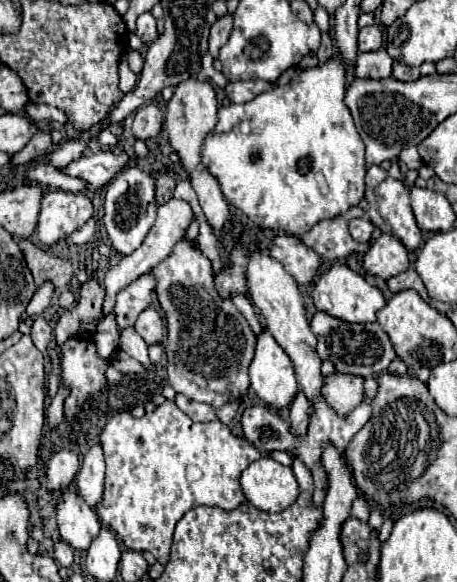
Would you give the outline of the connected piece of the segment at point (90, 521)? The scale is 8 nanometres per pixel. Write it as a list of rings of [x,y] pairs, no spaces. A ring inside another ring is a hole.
[[[68,489],[58,497],[56,523],[62,541],[70,543],[78,551],[88,551],[92,539],[96,539],[102,527],[96,511]]]

